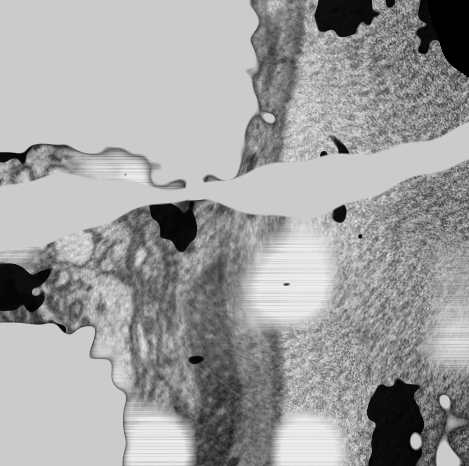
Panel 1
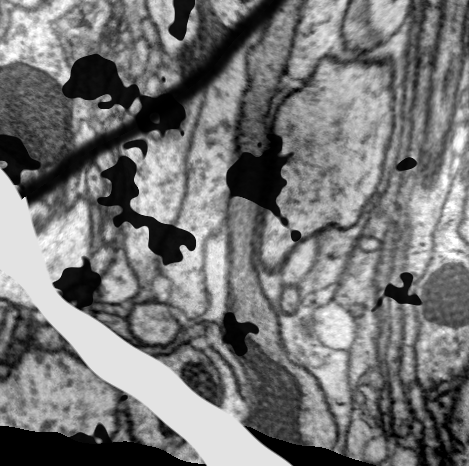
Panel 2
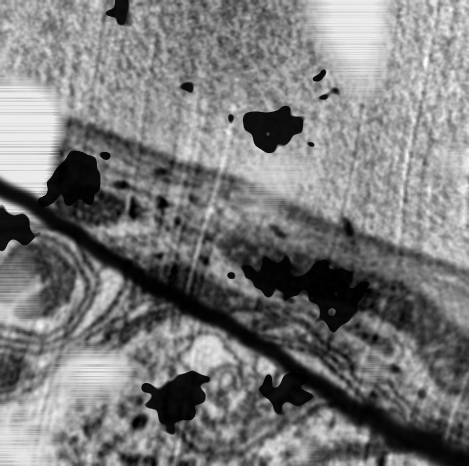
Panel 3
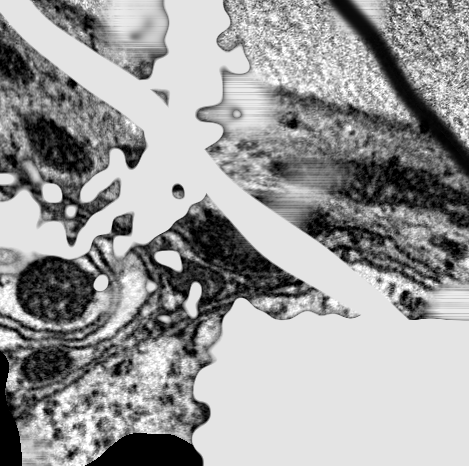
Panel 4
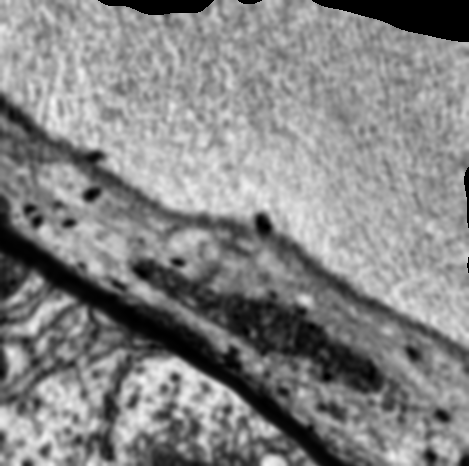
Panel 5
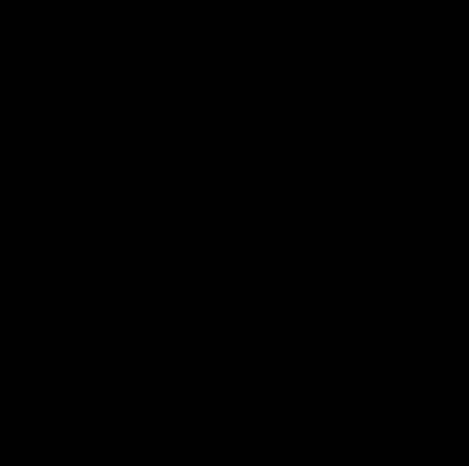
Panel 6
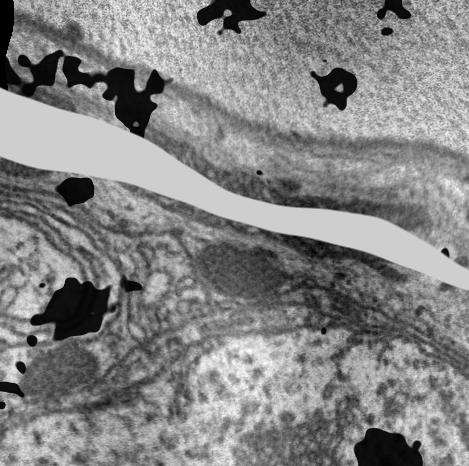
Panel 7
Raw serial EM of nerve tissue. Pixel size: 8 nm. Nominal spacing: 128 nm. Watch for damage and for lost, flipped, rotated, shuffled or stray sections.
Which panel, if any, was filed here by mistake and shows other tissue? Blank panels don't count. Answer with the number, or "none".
2

